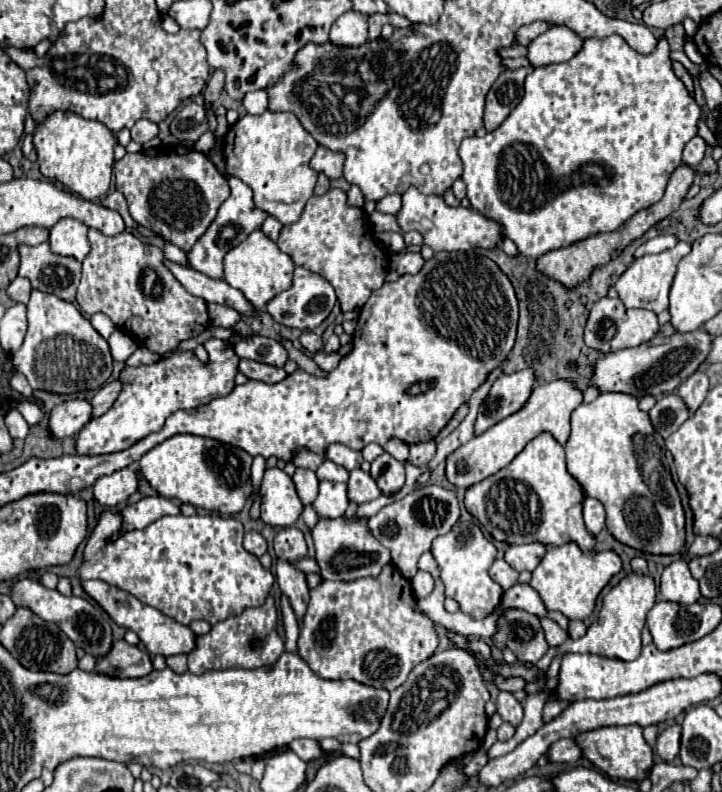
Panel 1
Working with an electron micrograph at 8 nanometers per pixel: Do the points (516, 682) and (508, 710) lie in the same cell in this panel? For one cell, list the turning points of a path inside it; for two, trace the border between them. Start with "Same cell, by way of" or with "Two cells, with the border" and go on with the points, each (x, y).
Two cells, with the border (497, 691), (507, 691), (508, 693), (511, 693), (521, 704), (523, 704)

